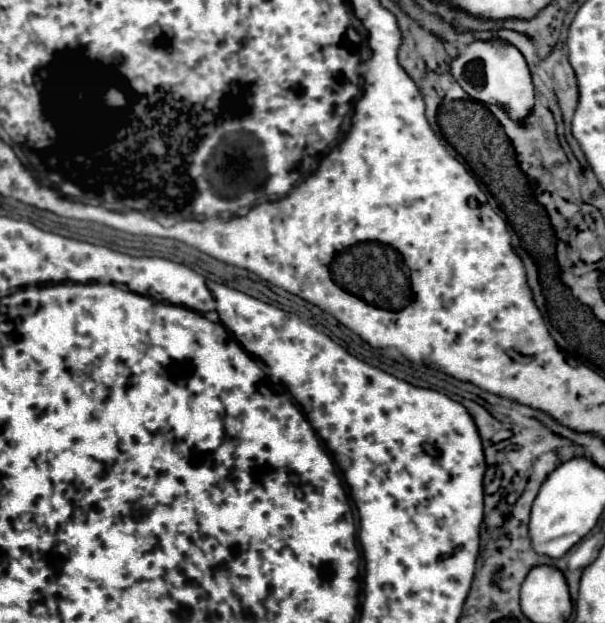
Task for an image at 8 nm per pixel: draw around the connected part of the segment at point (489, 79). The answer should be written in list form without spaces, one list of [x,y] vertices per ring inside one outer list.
[[[474,40],[450,62],[450,72],[474,100],[504,106],[512,118],[526,118],[532,110],[534,86],[528,64],[520,50],[504,40]]]

